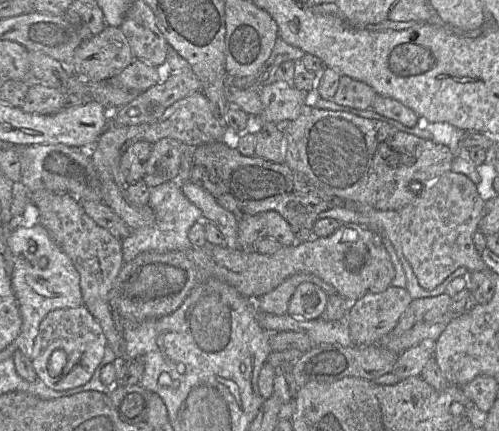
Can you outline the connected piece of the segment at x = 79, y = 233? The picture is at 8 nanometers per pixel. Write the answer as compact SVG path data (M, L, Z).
M41 190L32 193L31 202L35 203L39 209L39 223L69 256L79 272L83 305L99 322L107 344L115 356L126 358L123 321L109 301L114 281L125 263L121 241L108 230L97 225L84 211L81 203L71 195Z

